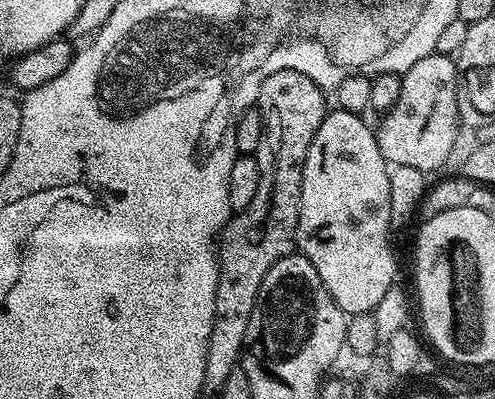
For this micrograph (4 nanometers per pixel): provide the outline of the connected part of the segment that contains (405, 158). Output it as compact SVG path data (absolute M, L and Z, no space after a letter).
M437 51L402 73L402 90L392 109L383 113L380 128L375 129L380 152L389 164L414 166L414 170L432 174L447 162L456 144L456 124L460 120L456 74L457 61Z

